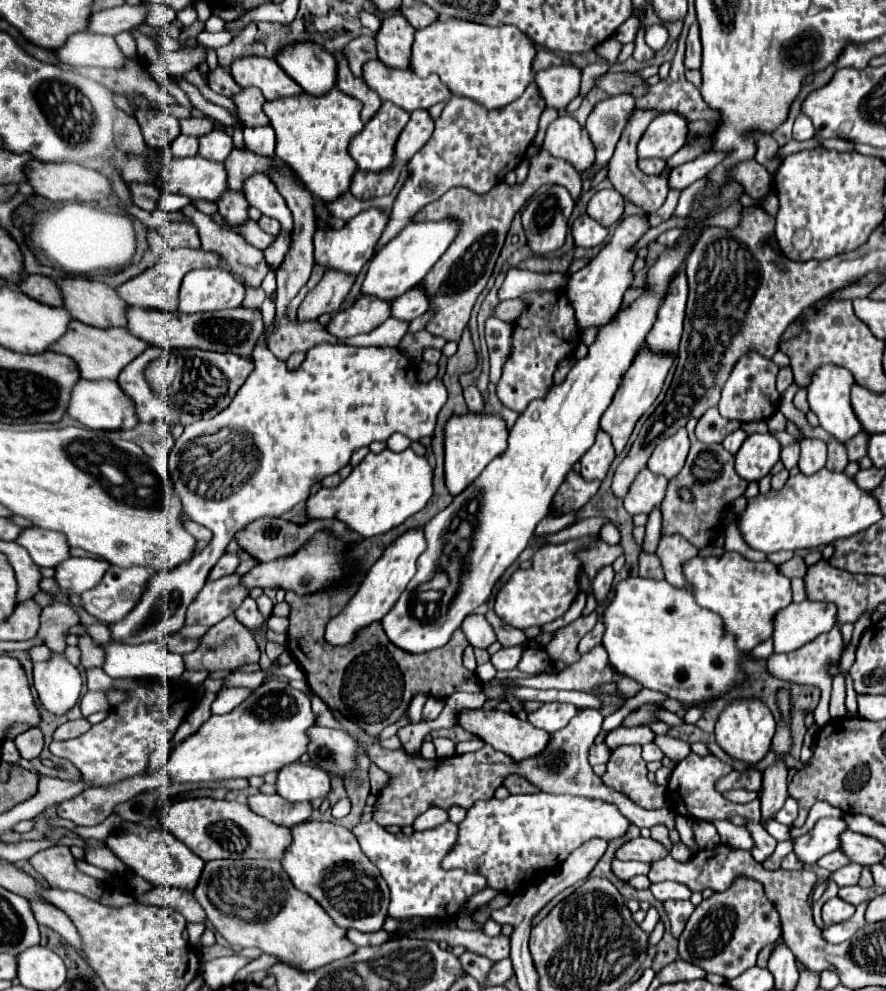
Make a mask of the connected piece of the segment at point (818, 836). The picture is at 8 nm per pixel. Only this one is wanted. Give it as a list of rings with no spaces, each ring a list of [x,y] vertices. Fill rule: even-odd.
[[[820,819],[814,829],[802,837],[792,839],[794,841],[794,853],[804,865],[816,863],[820,857],[824,857],[830,851],[840,849],[838,835],[846,831],[844,819]]]

